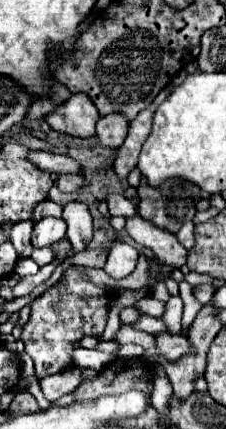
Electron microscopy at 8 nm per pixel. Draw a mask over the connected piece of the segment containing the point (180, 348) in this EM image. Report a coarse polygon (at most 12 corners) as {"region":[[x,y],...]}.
{"region":[[163,333],[157,351],[169,361],[191,353],[183,335]]}

